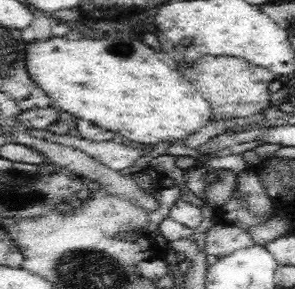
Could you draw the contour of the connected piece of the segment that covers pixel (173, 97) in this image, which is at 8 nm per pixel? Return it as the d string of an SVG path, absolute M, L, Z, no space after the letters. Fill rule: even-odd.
M88 36L83 37L49 37L40 38L27 43L25 49L25 66L28 70L29 76L34 81L36 87L39 87L51 99L52 103L59 105L62 111L66 111L72 115L74 119L85 119L106 131L113 131L115 134L124 140L136 141L142 145L154 146L160 142L175 142L188 136L188 133L193 134L197 132L204 124L210 122L209 117L209 103L201 96L201 93L196 89L196 86L188 81L184 76L177 71L168 67L162 60L158 58L158 51L142 41L138 41L130 36L123 37L106 37L102 39L93 39Z

